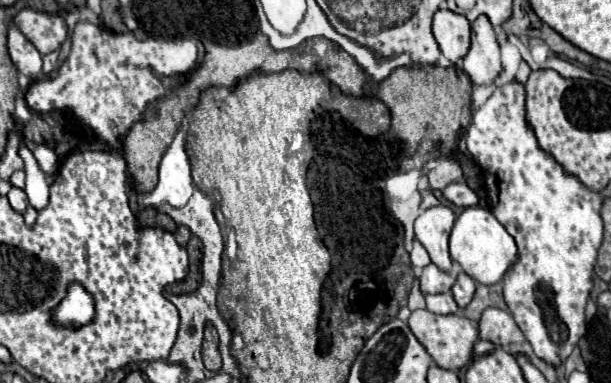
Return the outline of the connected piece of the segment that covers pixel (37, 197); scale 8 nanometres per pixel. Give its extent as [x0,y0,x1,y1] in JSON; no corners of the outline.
[20,148,48,212]

